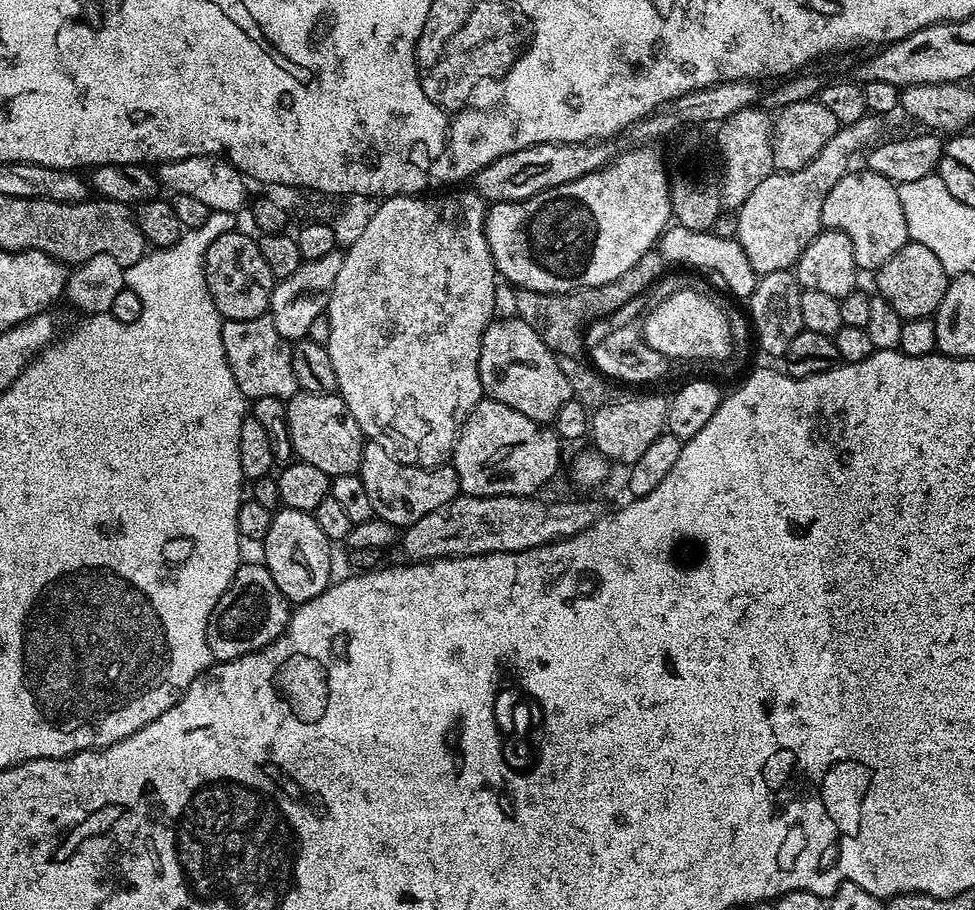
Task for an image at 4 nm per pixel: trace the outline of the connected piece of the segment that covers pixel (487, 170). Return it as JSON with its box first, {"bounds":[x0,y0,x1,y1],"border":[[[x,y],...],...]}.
{"bounds":[470,142,614,205],"border":[[[608,142],[535,144],[529,148],[514,150],[497,160],[489,160],[486,166],[482,166],[482,170],[471,177],[470,184],[489,205],[518,202],[604,167],[614,155],[614,149],[610,145]]]}

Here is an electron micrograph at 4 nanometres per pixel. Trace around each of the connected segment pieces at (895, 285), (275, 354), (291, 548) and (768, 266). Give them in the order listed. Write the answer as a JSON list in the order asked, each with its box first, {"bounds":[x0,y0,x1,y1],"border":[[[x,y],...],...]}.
[{"bounds":[874,242,950,321],"border":[[[911,242],[904,244],[902,250],[898,250],[898,254],[894,254],[894,258],[887,260],[881,268],[875,269],[874,276],[875,291],[894,306],[903,321],[935,314],[950,279],[950,273],[927,246]]]},{"bounds":[222,314,298,402],"border":[[[265,314],[249,320],[224,320],[222,346],[226,350],[226,362],[238,390],[249,401],[258,398],[278,398],[285,402],[297,395],[298,389],[292,365],[292,349],[289,341],[278,334],[271,315]]]},{"bounds":[262,507,333,606],"border":[[[281,507],[272,517],[270,530],[262,542],[262,548],[262,563],[270,570],[274,586],[282,590],[289,605],[299,606],[307,600],[318,598],[318,594],[325,592],[333,579],[333,545],[326,538],[326,534],[322,534],[313,513]]]},{"bounds":[734,114,881,274],"border":[[[865,114],[858,122],[841,126],[805,168],[793,172],[773,170],[754,186],[754,194],[735,213],[738,230],[734,238],[746,250],[746,258],[750,258],[757,274],[789,270],[795,265],[802,250],[822,231],[820,219],[826,194],[849,172],[852,155],[881,139],[880,124],[881,117]]]}]

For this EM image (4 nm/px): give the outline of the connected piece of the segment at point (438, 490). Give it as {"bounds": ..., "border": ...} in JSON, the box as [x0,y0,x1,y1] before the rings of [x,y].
{"bounds":[358,442,461,524],"border":[[[380,442],[365,443],[358,474],[362,478],[362,486],[366,486],[366,495],[370,497],[373,517],[385,520],[387,524],[413,524],[418,522],[418,518],[446,506],[461,495],[458,474],[452,467],[422,468],[415,462],[403,464],[395,460]]]}

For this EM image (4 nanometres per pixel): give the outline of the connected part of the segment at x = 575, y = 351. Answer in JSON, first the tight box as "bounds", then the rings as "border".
{"bounds":[515,251,666,356],"border":[[[659,251],[648,252],[622,278],[606,282],[606,286],[576,288],[572,292],[525,292],[517,291],[515,315],[520,317],[534,330],[542,342],[556,356],[580,356],[580,331],[591,320],[600,320],[603,316],[612,316],[620,312],[635,296],[640,296],[666,269],[666,261]]]}

